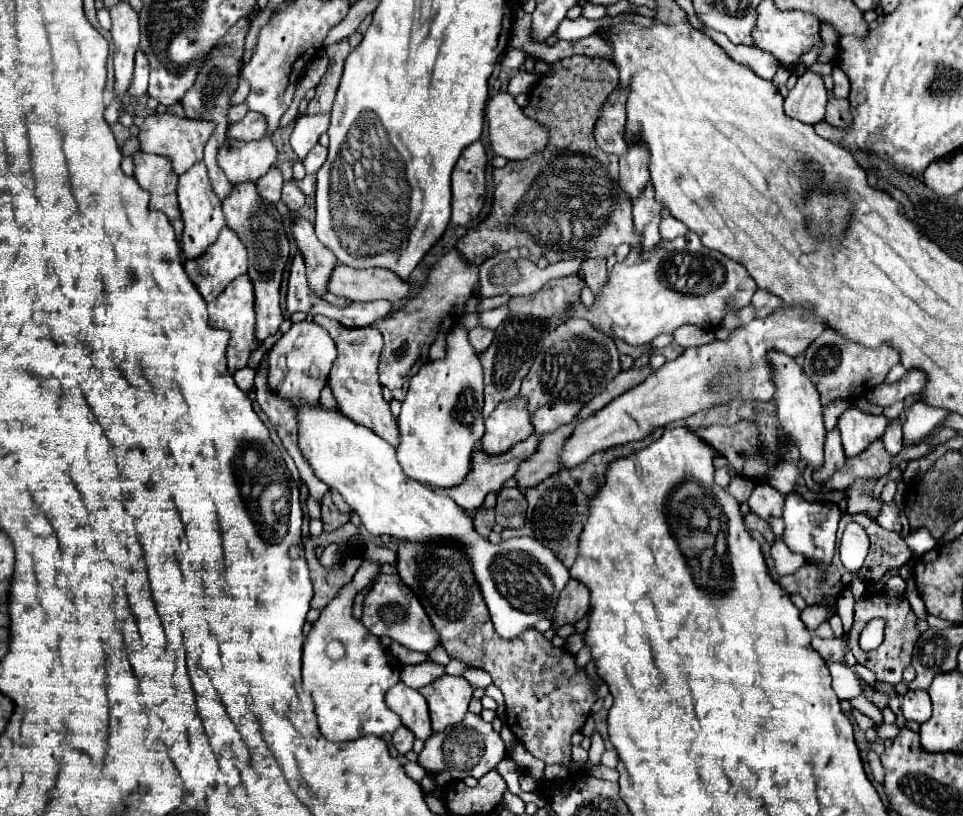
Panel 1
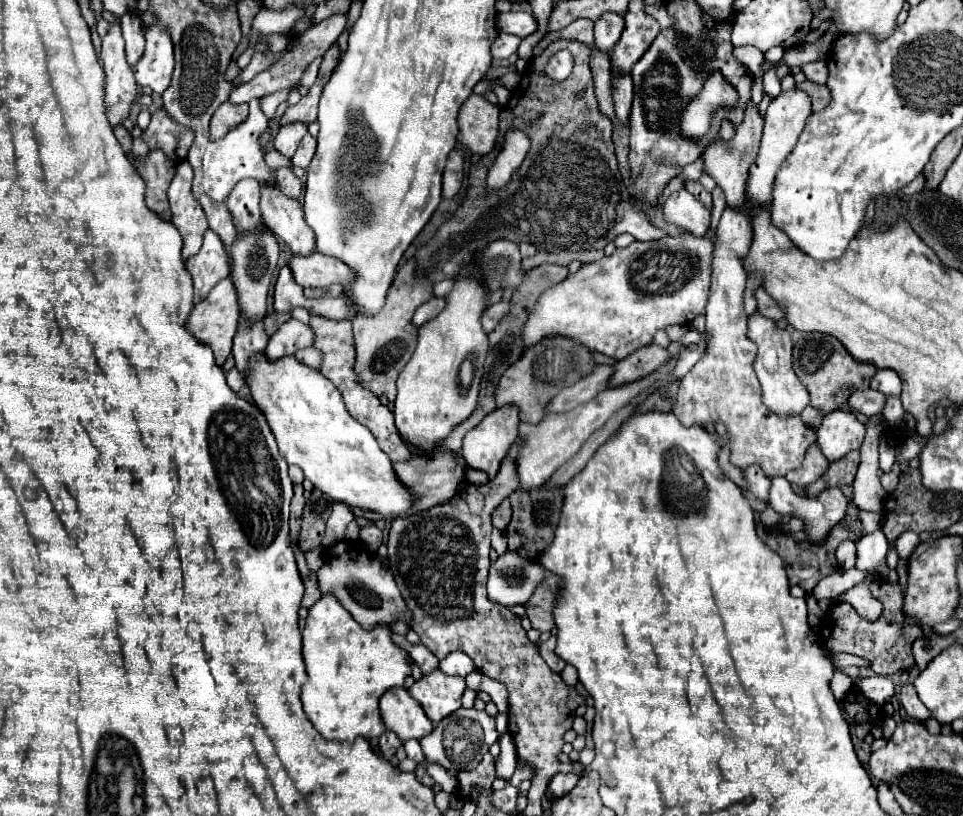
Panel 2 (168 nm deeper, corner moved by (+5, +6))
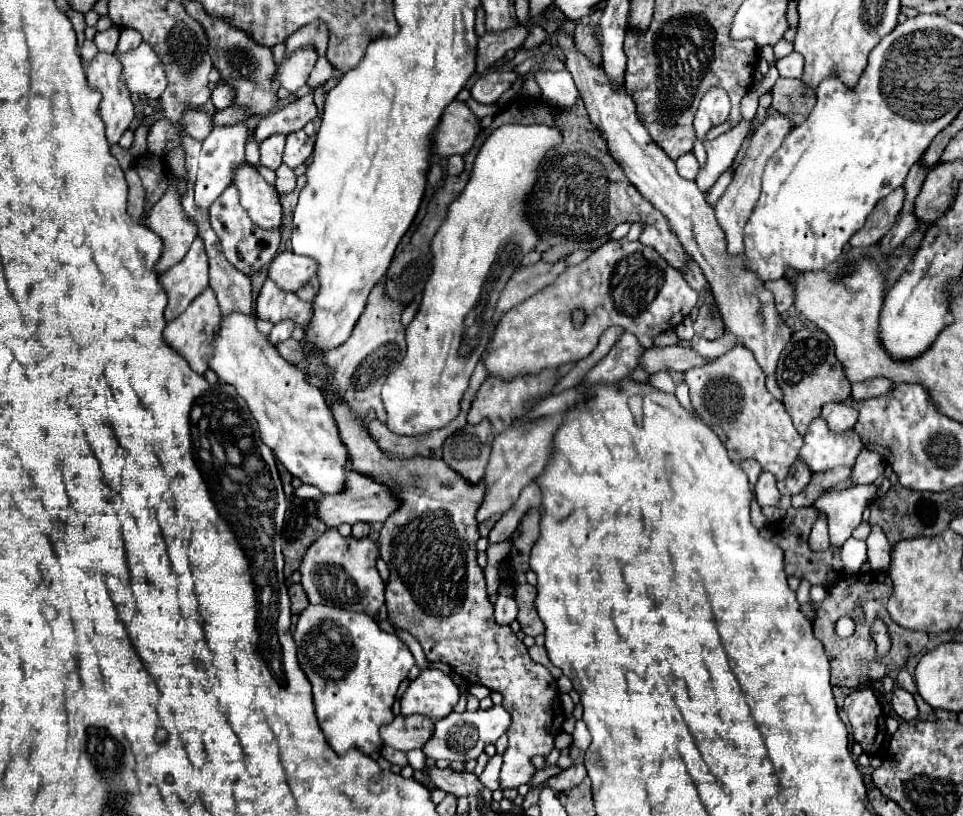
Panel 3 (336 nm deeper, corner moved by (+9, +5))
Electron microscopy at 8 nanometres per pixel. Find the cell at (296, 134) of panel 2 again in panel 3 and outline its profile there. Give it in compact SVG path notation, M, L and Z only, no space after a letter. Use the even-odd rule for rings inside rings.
M273 135L269 139L265 139L261 145L259 145L259 165L263 167L269 167L269 169L277 169L281 165L281 151L285 147L285 135Z

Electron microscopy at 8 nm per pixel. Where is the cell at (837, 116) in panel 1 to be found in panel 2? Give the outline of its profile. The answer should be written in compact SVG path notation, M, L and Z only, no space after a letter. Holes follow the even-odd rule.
M801 82L801 84L797 84L801 90L805 90L809 96L811 96L811 100L813 100L813 112L819 112L819 110L823 110L827 104L829 104L829 100L831 100L831 94L829 94L829 88L827 86L823 86L823 84L815 84L815 82Z

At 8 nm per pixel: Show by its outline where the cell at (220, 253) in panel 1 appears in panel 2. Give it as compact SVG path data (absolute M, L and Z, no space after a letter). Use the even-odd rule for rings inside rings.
M207 230L199 254L189 258L185 266L193 276L195 300L201 302L217 282L229 276L229 254L223 240L213 230Z

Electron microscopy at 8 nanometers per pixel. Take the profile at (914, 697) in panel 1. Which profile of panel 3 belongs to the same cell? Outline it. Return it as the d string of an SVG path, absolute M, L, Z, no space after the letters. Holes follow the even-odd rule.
M899 687L893 689L891 709L903 721L913 721L917 717L917 705L915 705L913 695L909 691L905 691L905 689L899 689Z

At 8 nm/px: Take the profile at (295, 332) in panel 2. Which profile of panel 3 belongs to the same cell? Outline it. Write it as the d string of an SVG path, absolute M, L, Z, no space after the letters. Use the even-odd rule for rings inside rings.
M281 321L281 323L277 323L277 325L273 327L273 331L269 333L269 341L271 341L273 345L277 345L279 341L289 339L291 333L293 333L293 329L295 329L295 323L293 323L293 321Z

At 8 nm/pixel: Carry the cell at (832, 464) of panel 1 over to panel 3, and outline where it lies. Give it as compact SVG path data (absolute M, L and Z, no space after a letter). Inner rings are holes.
M795 461L787 475L787 483L779 481L779 491L783 495L797 495L807 487L809 479L811 479L811 471L801 461Z

